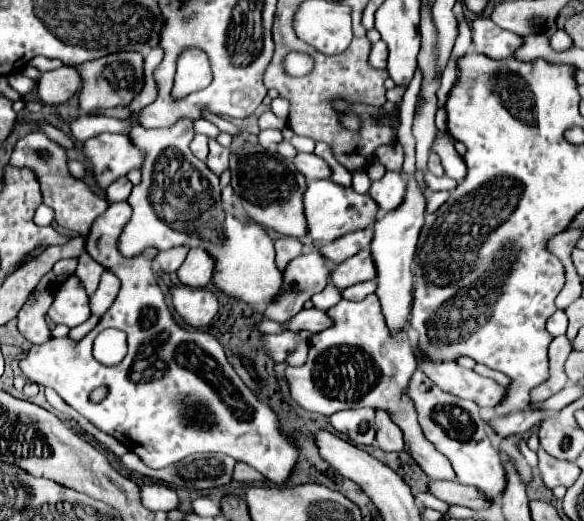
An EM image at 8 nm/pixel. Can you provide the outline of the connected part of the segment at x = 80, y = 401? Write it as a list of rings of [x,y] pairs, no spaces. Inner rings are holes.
[[[112,203],[106,213],[92,223],[92,229],[86,237],[88,255],[104,269],[112,269],[112,273],[116,273],[116,277],[120,279],[120,293],[114,305],[100,319],[100,323],[78,343],[72,343],[66,336],[64,339],[51,338],[46,343],[32,345],[24,359],[20,359],[18,363],[20,371],[38,385],[52,387],[72,409],[84,415],[92,425],[100,427],[100,431],[116,437],[122,445],[126,445],[128,451],[136,453],[144,461],[144,465],[152,469],[164,469],[166,465],[182,461],[184,457],[194,453],[224,453],[234,457],[236,461],[252,465],[268,481],[282,485],[292,473],[298,459],[294,443],[280,433],[276,413],[268,405],[260,403],[238,377],[238,373],[226,359],[222,345],[210,333],[182,329],[172,319],[152,269],[152,259],[158,251],[148,249],[148,253],[136,259],[124,259],[118,253],[116,241],[130,215],[132,209],[128,203]],[[108,327],[122,329],[128,335],[128,355],[118,365],[102,365],[92,359],[92,343],[96,335]],[[98,387],[106,387],[108,393],[100,403],[92,403],[90,393]]]

